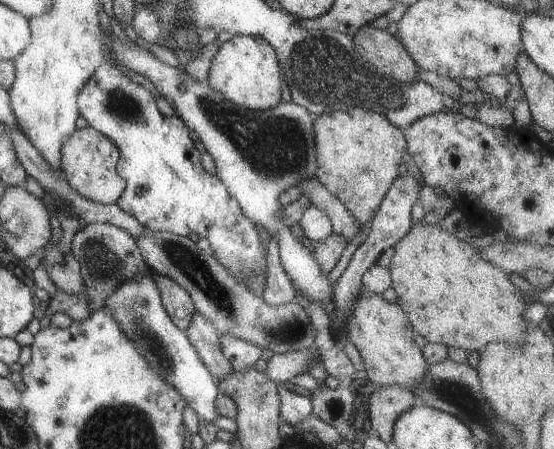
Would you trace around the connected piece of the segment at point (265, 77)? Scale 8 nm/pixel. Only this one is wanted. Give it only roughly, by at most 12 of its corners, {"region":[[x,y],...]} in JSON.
{"region":[[262,36],[219,43],[208,86],[240,108],[282,100],[282,70]]}

